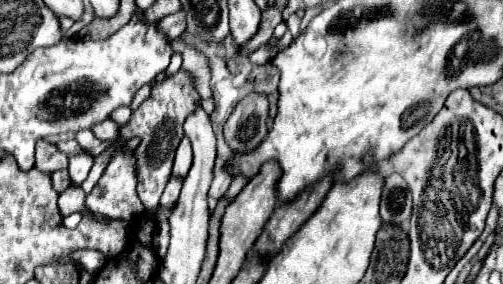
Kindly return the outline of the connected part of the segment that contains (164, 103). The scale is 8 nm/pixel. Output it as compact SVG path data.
M179 70L165 82L153 86L151 96L133 112L129 124L121 128L121 134L135 134L141 138L141 144L135 148L137 160L137 194L147 210L155 210L159 206L161 194L169 182L173 168L173 152L183 138L183 122L189 112L199 104L199 96L193 90L191 78Z

